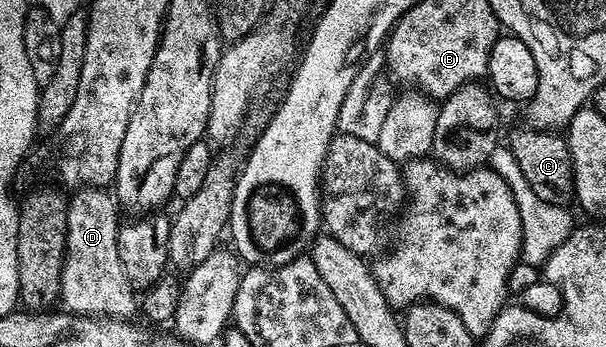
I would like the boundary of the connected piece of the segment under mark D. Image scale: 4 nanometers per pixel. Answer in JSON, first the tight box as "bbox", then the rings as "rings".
{"bbox":[60,187,139,319],"rings":[[[81,187],[76,190],[77,193],[74,197],[68,198],[69,214],[67,215],[67,233],[66,233],[66,251],[65,251],[65,265],[62,267],[61,277],[61,293],[60,293],[60,304],[64,306],[70,313],[78,313],[81,317],[99,317],[102,319],[129,319],[132,318],[132,313],[135,314],[139,309],[139,301],[135,296],[135,290],[133,285],[127,279],[125,274],[125,268],[123,263],[119,259],[119,247],[117,246],[117,236],[121,230],[123,224],[122,218],[117,218],[119,214],[119,202],[112,192],[106,191],[101,187]]]}

